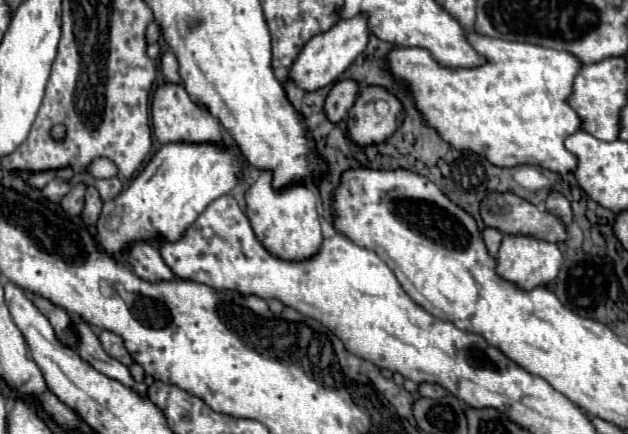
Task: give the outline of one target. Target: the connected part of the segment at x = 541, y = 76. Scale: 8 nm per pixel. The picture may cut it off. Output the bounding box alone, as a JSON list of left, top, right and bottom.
[387,33,581,173]

